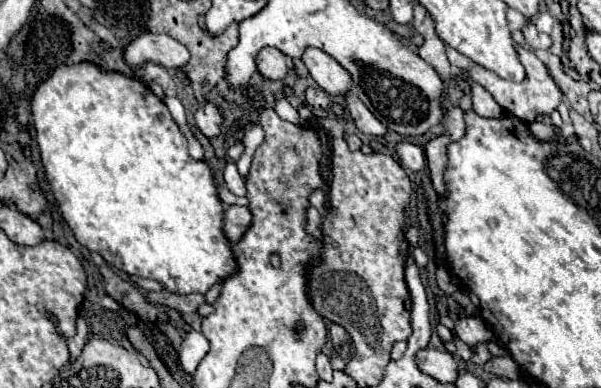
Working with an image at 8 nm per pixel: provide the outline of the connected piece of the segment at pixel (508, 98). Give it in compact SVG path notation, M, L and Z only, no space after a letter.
M518 44L518 46L516 46L516 52L518 52L518 58L520 58L522 66L526 68L526 78L524 78L522 82L504 80L504 78L500 78L498 74L486 70L484 66L474 64L470 58L466 58L466 56L460 54L460 52L456 52L454 48L450 48L450 46L446 48L446 54L448 54L448 60L450 60L452 66L456 66L458 70L462 70L472 82L484 86L484 88L492 94L492 98L494 98L502 108L508 108L512 114L516 114L518 118L524 118L526 122L534 122L536 114L544 114L544 116L546 116L546 114L550 114L552 110L558 108L558 104L560 104L560 100L562 100L562 92L560 92L560 88L556 86L556 82L548 76L544 62L542 62L530 48L524 48L524 46Z

